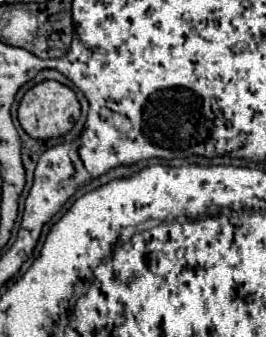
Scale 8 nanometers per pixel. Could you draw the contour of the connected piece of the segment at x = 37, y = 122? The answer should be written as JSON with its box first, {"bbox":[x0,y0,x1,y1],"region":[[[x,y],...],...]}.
{"bbox":[17,81,81,139],"region":[[[43,81],[25,93],[17,113],[19,113],[19,123],[27,135],[31,135],[33,139],[51,139],[65,135],[73,129],[75,121],[81,115],[81,105],[73,89],[69,89],[67,85],[61,85],[57,81]]]}

